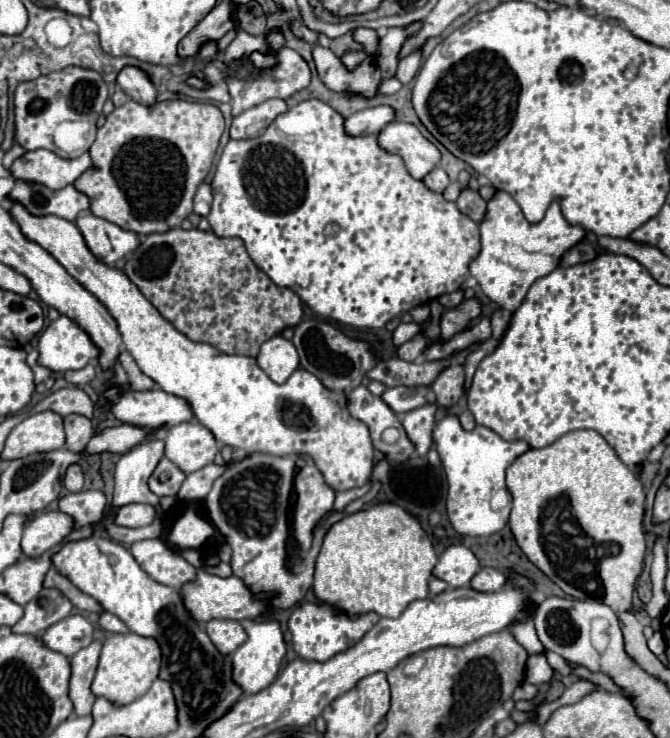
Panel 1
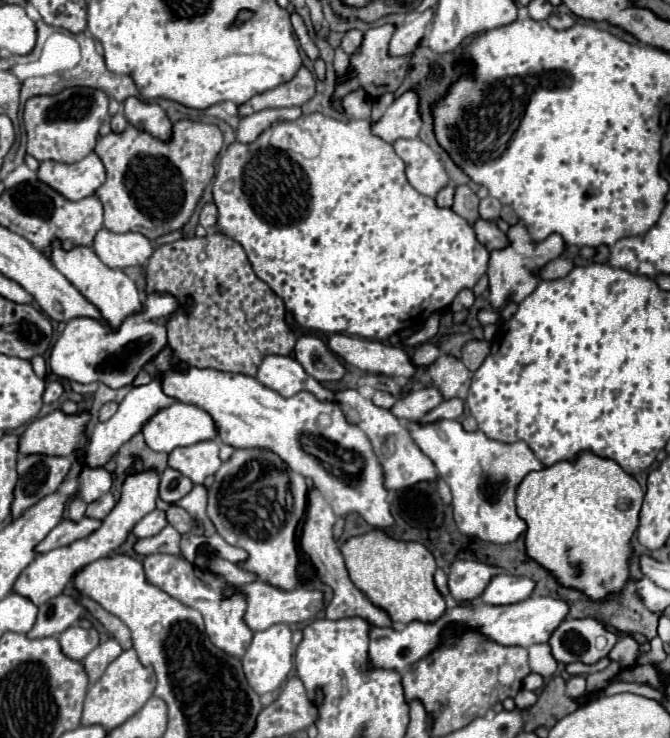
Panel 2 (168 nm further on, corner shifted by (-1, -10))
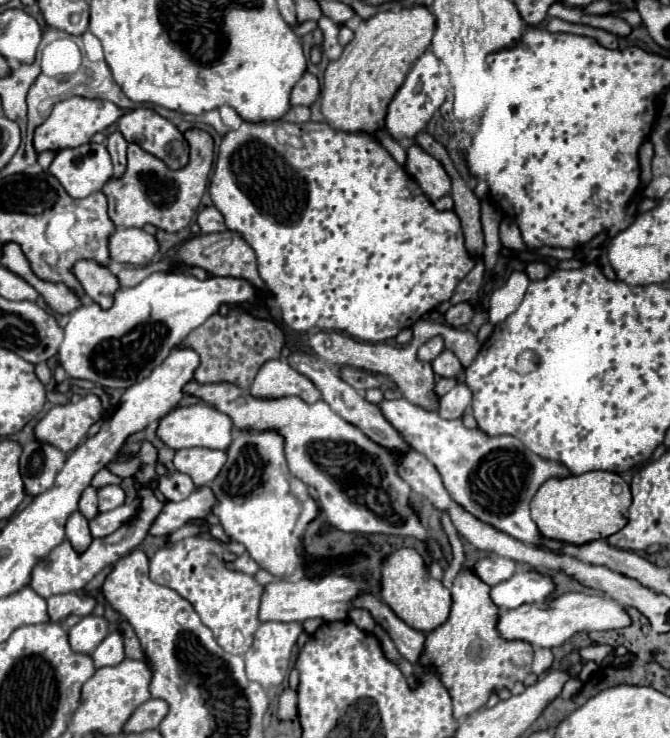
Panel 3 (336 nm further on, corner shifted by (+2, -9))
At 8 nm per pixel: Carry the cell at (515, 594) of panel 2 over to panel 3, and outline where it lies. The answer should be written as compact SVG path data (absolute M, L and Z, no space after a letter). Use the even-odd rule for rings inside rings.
M525 569L525 573L519 571L511 579L491 587L491 599L499 609L509 611L521 607L523 603L545 601L553 591L555 583L549 575Z

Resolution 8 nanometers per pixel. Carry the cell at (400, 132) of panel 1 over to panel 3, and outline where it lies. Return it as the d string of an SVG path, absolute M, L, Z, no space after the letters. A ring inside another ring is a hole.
M413 145L407 151L405 171L417 179L431 201L437 201L451 191L451 177L447 175L443 165L429 153L425 153L419 145Z

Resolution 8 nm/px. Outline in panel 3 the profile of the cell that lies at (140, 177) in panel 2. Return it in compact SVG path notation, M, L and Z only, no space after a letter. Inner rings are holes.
M191 129L185 133L191 147L191 159L187 167L173 171L155 155L143 151L139 145L129 143L127 149L127 171L121 179L111 179L105 183L103 193L109 201L109 217L117 227L143 227L145 223L155 225L163 231L181 231L189 225L195 215L201 197L205 193L207 177L213 165L213 141L209 133L201 129Z

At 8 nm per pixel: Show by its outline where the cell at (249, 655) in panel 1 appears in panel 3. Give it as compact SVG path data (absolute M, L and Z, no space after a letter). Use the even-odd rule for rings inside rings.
M261 623L251 649L245 653L247 677L263 687L281 685L287 677L291 653L301 631L301 623Z

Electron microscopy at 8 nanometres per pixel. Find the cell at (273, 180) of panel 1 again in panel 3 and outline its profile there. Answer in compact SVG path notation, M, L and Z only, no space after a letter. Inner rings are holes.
M243 121L237 131L229 131L221 141L217 165L211 177L211 185L209 185L209 195L213 199L213 205L223 213L227 229L241 233L247 239L247 243L255 249L261 279L275 295L275 301L281 307L283 323L291 327L293 331L309 331L309 329L333 331L335 329L335 331L345 331L347 335L359 341L367 341L367 343L381 343L381 341L393 339L397 337L401 329L411 327L427 311L431 311L443 301L449 301L459 281L473 269L477 261L465 249L459 217L453 211L437 211L431 205L431 201L425 197L425 193L419 189L419 185L411 181L405 169L387 153L387 149L365 133L341 133L341 131L329 129L327 125L317 125L317 123L295 125L295 123L285 123L285 121L279 121L279 123ZM277 127L283 127L289 135L299 137L303 141L303 147L297 149L291 145L277 143L275 139Z

